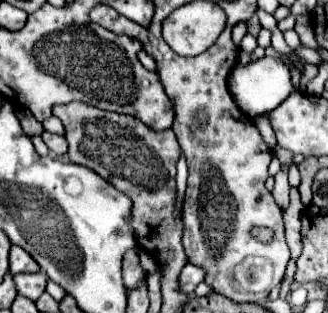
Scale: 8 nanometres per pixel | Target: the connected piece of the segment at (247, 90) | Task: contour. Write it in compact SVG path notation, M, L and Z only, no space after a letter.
M260 58L260 60L252 60L250 64L242 66L238 64L230 78L228 78L228 86L230 86L230 94L234 98L234 102L240 106L240 110L244 114L248 114L250 118L268 114L270 110L274 110L278 104L282 104L290 92L292 92L292 80L290 80L290 70L282 64L276 62L274 58Z

